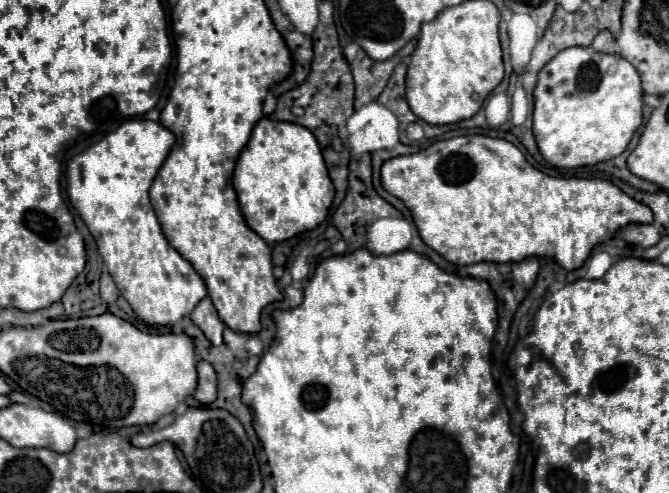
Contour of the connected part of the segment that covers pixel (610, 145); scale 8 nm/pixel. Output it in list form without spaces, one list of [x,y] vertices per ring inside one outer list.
[[[591,46],[559,52],[541,72],[535,86],[533,134],[543,158],[557,168],[579,168],[619,156],[643,122],[643,90],[639,72],[617,54],[599,54]]]

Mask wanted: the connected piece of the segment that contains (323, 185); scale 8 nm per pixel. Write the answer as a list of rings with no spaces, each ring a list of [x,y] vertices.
[[[261,118],[253,128],[247,146],[237,158],[231,182],[245,222],[269,244],[319,226],[327,218],[335,196],[315,136],[305,126],[271,118]]]

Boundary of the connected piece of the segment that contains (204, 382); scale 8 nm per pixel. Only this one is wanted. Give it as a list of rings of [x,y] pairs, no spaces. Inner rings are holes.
[[[199,360],[197,362],[197,372],[199,372],[199,384],[197,384],[197,390],[193,394],[193,398],[203,404],[203,406],[209,406],[215,402],[215,396],[217,396],[217,376],[215,376],[215,370],[209,362],[205,360]]]

